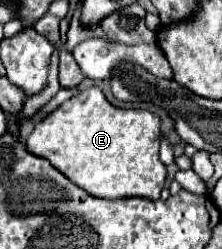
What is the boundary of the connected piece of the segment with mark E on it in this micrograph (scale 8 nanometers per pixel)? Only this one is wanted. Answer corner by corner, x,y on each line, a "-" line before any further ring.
91,87
87,91
77,93
63,105
59,105
51,115
35,123
33,133
27,137
27,151
39,155
55,169
59,169
73,183
83,187
95,197
103,199
127,199
127,197
143,197
143,199
159,199
159,193
167,179
167,169
159,161
159,117
151,111
141,109
117,109
113,107
101,93
99,87

